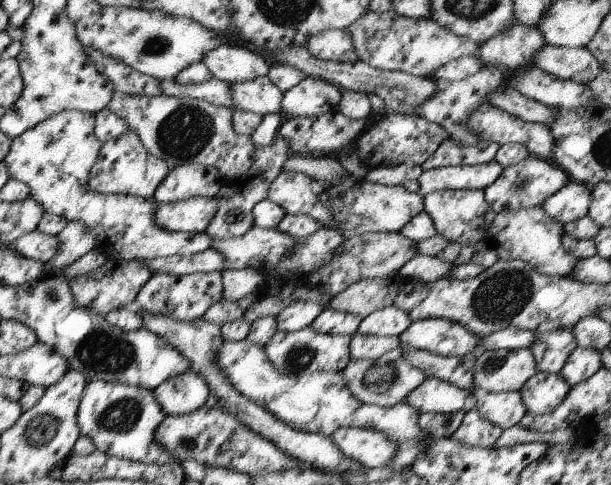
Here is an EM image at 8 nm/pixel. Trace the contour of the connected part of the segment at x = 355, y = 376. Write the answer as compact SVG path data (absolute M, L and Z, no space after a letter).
M401 345L383 353L377 360L373 360L371 365L363 371L363 379L359 379L359 361L349 360L349 363L340 372L343 381L345 381L345 387L357 401L383 407L403 403L405 397L413 389L417 389L426 378L421 369L409 365L409 362L403 356Z

